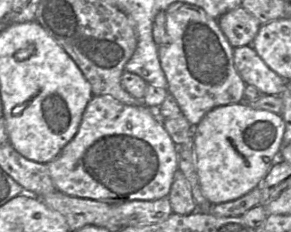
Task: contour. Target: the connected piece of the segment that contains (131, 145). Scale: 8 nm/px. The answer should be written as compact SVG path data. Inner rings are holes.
M93 95L83 113L75 136L58 156L47 163L56 191L69 196L88 198L108 204L134 200L156 200L169 195L178 168L178 146L164 129L156 110L144 104L132 106L110 96Z

